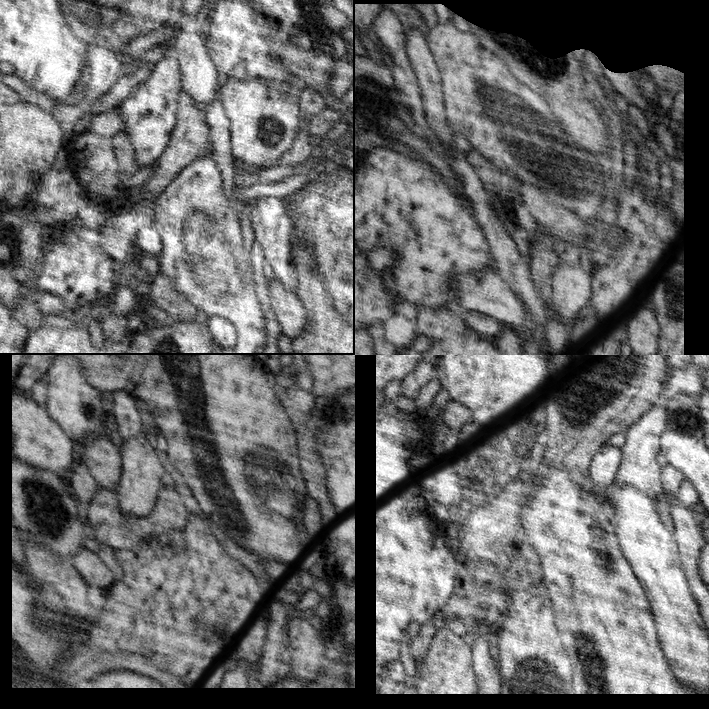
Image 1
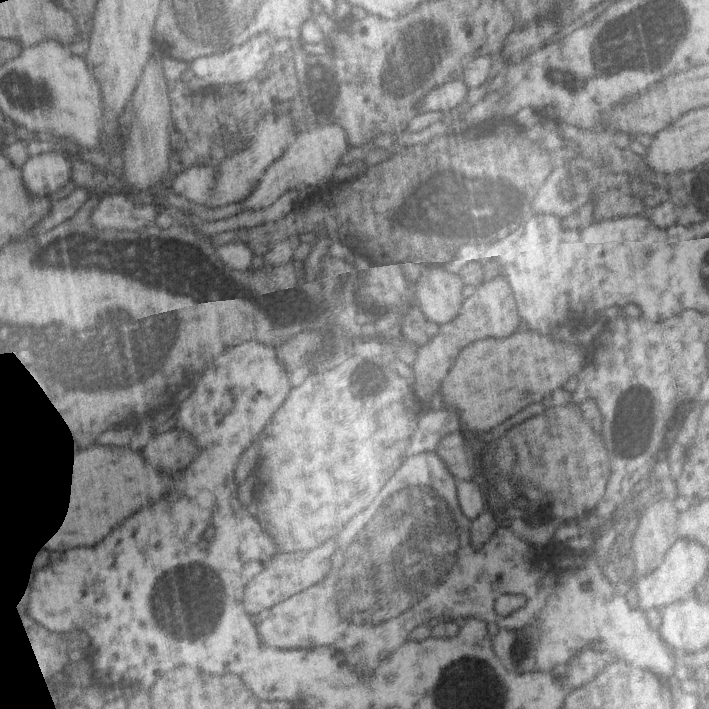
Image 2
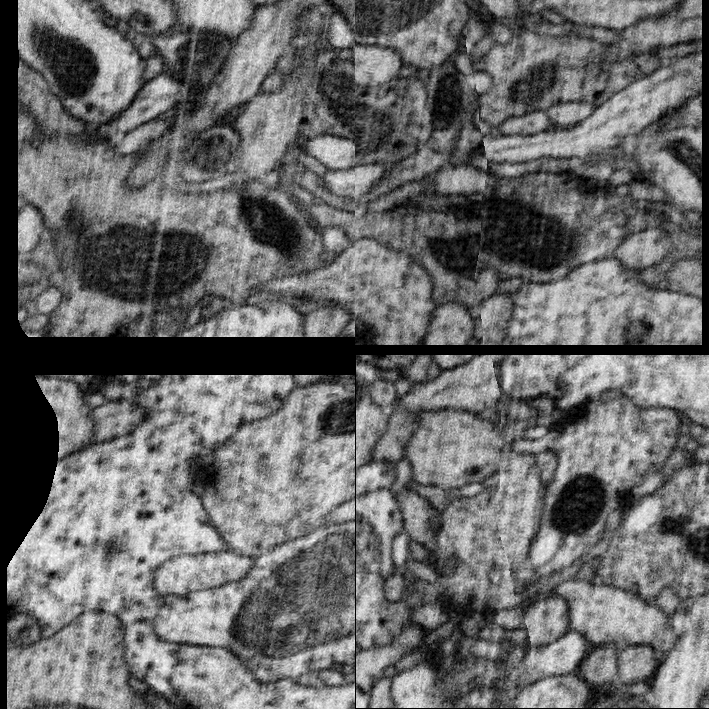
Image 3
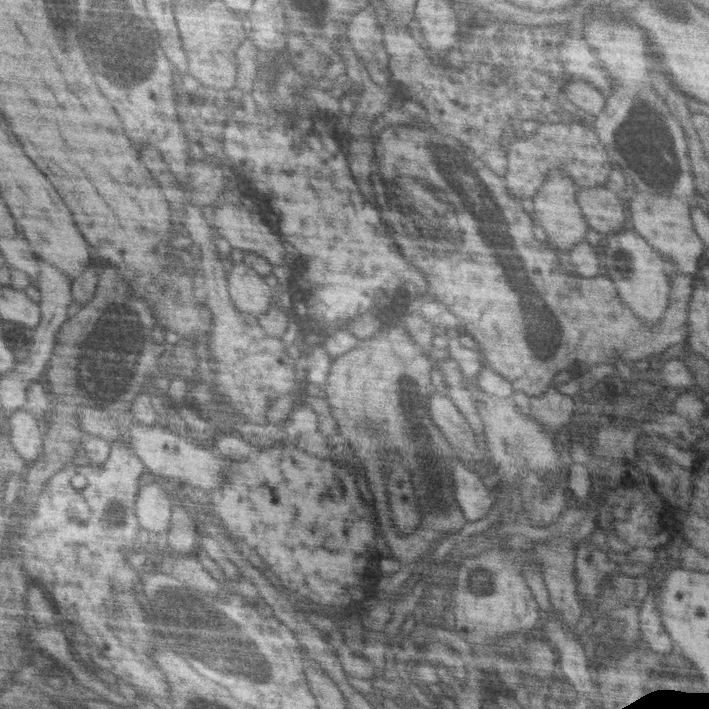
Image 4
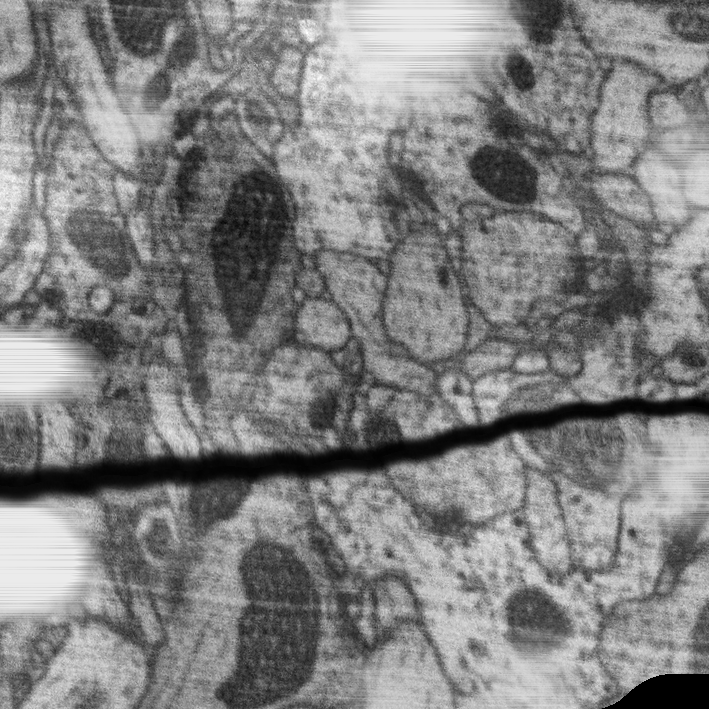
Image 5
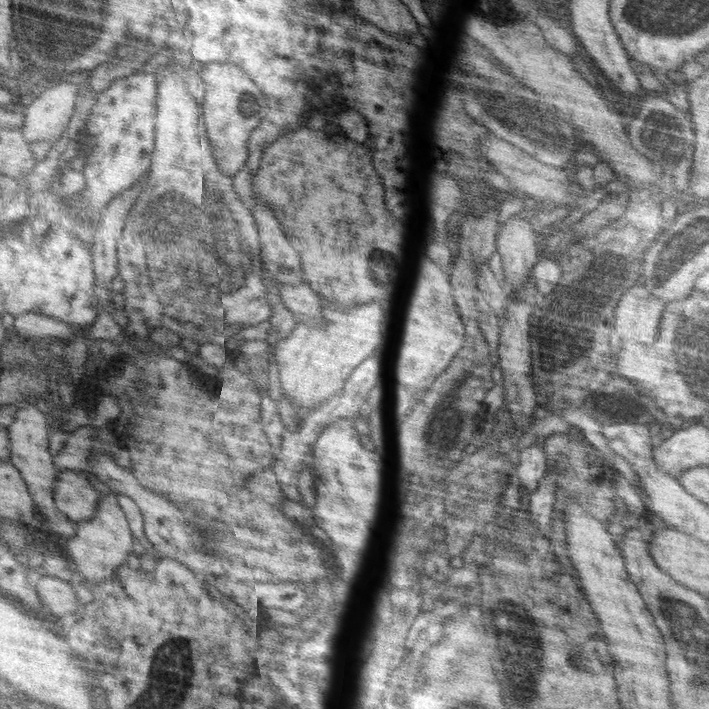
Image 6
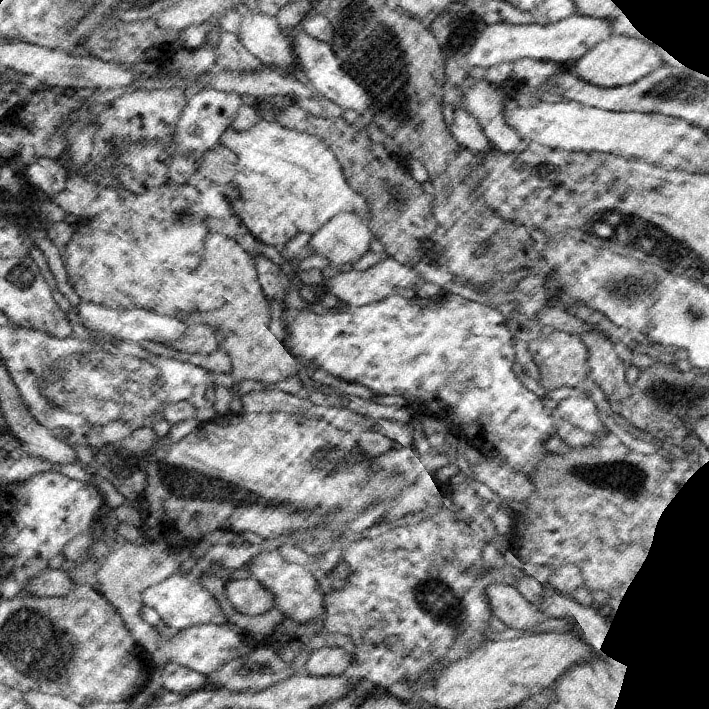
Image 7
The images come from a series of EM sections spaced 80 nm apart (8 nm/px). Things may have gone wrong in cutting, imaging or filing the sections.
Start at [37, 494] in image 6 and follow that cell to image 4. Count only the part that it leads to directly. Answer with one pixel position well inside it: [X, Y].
[638, 273]

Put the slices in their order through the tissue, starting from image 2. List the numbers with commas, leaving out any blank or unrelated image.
2, 5, 3, 6, 7, 1, 4

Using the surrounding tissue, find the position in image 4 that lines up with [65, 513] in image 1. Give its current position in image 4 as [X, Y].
[624, 148]

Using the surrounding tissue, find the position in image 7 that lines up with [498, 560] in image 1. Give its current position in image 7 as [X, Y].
[496, 263]

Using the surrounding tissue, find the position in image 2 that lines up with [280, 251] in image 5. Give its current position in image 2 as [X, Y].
[451, 240]

